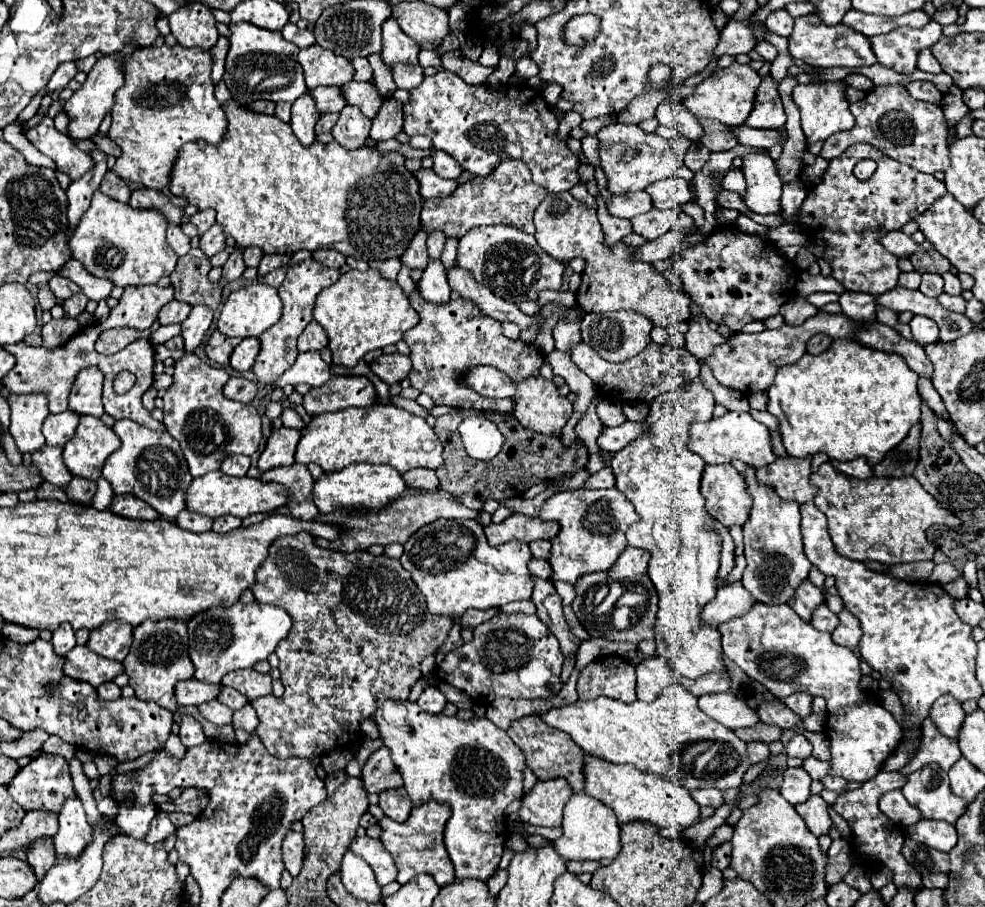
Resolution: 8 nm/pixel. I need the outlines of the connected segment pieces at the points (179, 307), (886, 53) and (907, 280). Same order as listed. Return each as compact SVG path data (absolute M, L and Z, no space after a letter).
M172 300L172 302L168 302L168 304L160 310L158 322L160 322L162 326L166 326L166 324L182 324L182 322L188 318L190 310L192 310L192 306L184 304L184 302L180 302L180 300Z
M932 20L920 30L902 26L900 30L892 30L888 34L870 38L870 42L882 66L892 68L898 74L910 76L916 70L920 50L934 46L940 36L942 36L942 26Z
M908 272L908 274L900 274L898 278L898 286L904 286L904 288L918 288L920 286L920 274L918 272Z

